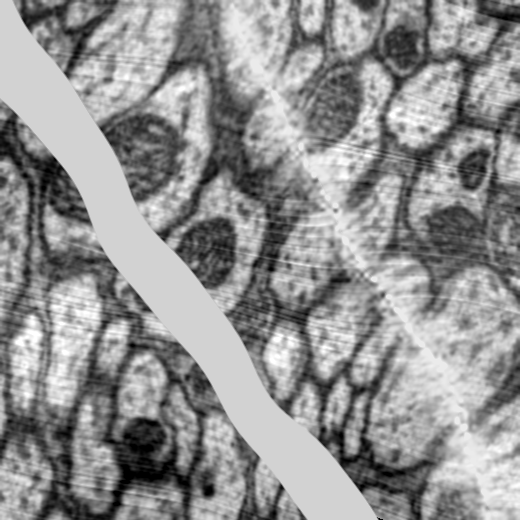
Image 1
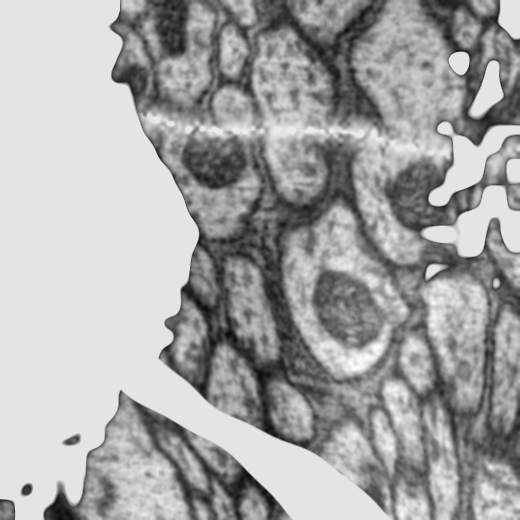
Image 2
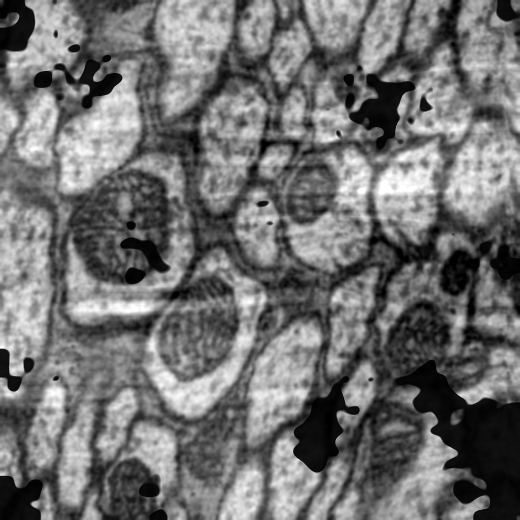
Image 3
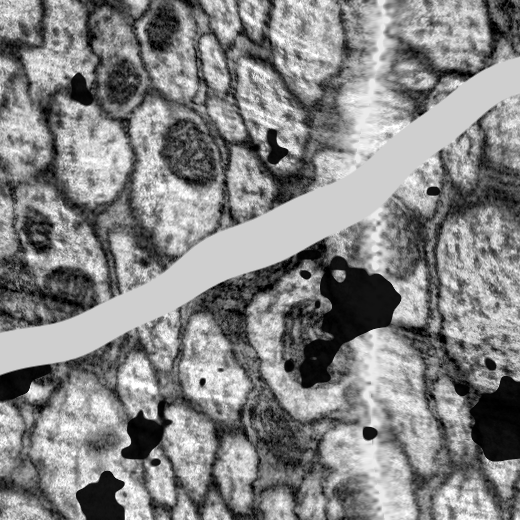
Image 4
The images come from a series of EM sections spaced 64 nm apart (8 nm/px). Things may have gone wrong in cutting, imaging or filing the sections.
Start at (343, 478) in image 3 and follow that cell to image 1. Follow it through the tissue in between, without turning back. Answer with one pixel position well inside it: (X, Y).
(365, 369)

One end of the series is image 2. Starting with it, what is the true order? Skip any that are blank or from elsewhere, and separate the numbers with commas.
2, 1, 4, 3

